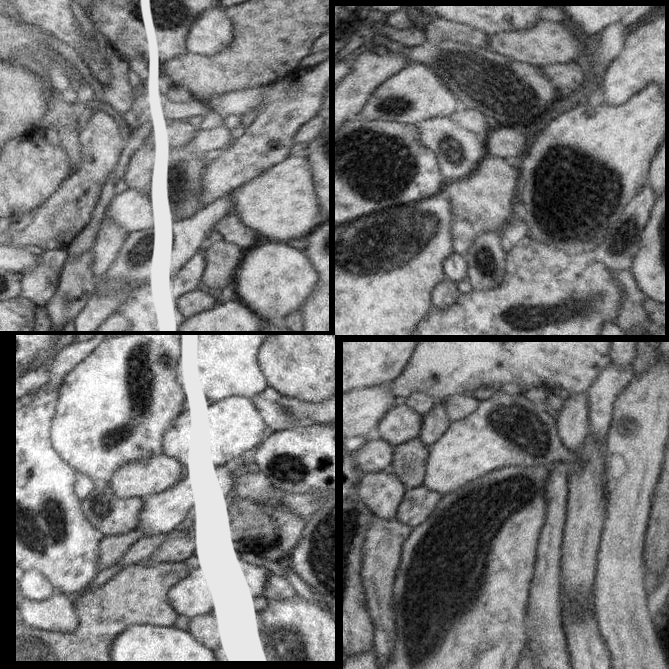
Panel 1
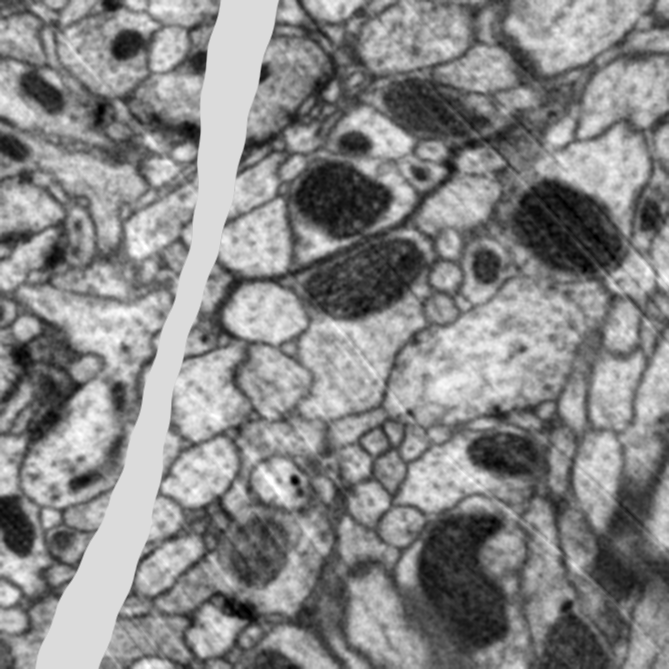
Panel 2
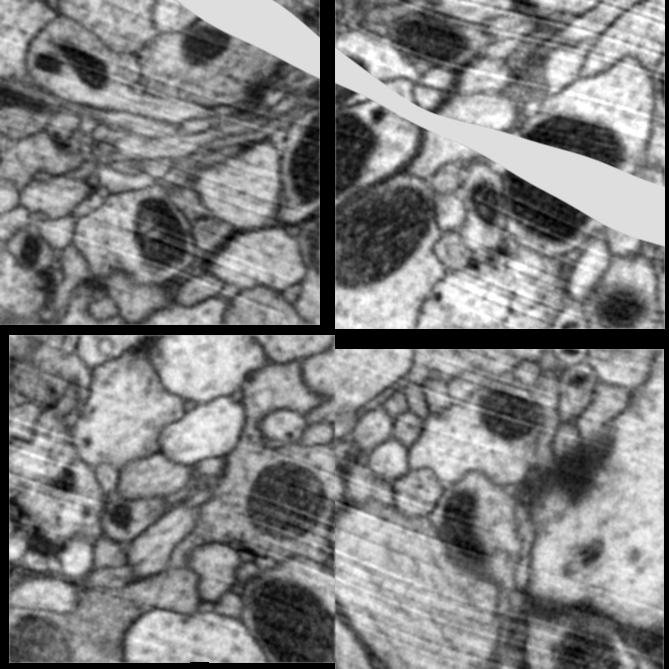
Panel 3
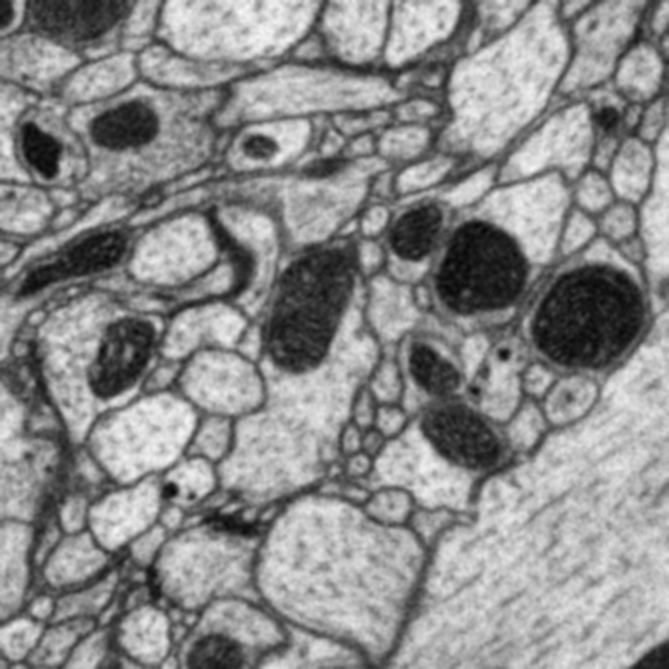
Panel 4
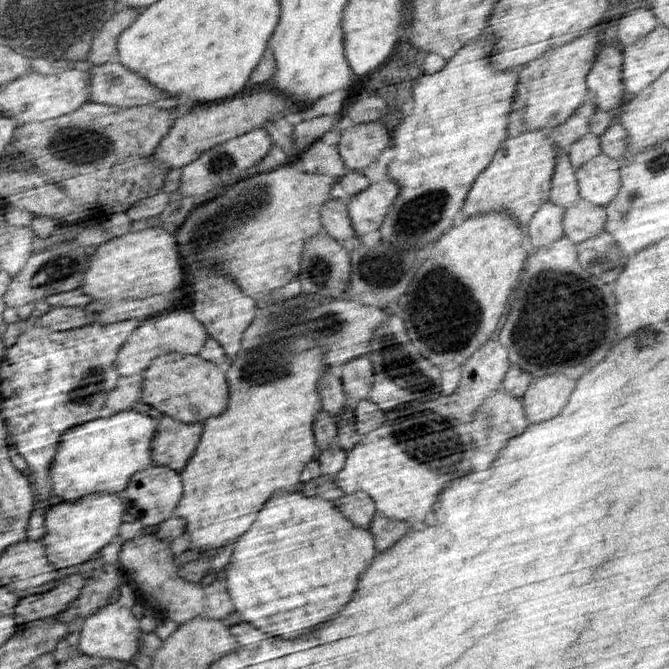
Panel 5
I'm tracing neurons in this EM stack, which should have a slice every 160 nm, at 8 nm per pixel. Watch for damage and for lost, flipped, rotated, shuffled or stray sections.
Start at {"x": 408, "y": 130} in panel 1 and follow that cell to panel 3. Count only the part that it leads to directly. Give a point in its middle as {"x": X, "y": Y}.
{"x": 342, "y": 151}

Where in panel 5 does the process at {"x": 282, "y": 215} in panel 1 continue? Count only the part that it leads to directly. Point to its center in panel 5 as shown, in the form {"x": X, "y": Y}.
{"x": 136, "y": 264}

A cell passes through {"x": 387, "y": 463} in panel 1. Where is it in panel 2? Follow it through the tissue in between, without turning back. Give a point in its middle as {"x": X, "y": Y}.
{"x": 355, "y": 464}

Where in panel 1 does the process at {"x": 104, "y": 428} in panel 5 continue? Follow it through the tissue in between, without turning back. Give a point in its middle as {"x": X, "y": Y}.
{"x": 225, "y": 351}

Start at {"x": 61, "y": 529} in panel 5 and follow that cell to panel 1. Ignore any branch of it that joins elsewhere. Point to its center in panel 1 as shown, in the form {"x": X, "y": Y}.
{"x": 219, "y": 435}

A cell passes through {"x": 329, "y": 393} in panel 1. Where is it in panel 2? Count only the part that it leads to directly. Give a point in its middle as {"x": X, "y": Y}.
{"x": 272, "y": 380}

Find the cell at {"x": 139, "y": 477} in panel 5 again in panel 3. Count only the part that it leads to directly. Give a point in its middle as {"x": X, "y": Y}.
{"x": 286, "y": 425}

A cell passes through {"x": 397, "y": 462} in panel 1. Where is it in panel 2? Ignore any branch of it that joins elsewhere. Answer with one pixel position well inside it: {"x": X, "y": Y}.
{"x": 389, "y": 470}

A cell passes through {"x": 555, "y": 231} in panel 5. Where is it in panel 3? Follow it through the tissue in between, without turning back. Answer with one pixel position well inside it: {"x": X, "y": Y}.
{"x": 591, "y": 264}

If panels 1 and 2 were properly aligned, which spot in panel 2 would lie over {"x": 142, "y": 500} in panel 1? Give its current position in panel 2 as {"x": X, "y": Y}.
{"x": 163, "y": 547}

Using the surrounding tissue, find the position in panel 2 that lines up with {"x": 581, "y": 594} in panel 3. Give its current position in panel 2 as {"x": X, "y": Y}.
{"x": 578, "y": 613}

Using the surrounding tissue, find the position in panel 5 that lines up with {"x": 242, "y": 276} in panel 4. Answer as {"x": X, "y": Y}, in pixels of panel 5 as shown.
{"x": 220, "y": 291}

